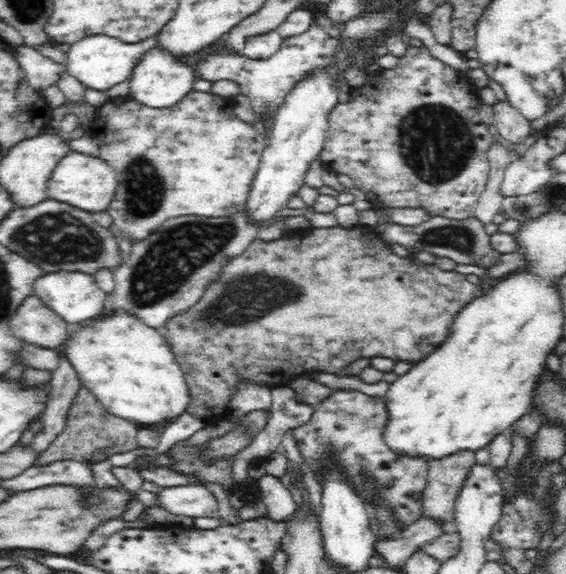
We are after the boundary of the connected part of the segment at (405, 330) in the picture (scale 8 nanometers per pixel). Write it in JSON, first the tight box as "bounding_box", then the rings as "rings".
{"bounding_box":[162,225,486,424],"rings":[[[340,225],[332,228],[311,228],[308,236],[294,236],[294,238],[285,239],[282,237],[268,242],[262,241],[260,238],[254,239],[244,252],[230,259],[222,267],[217,280],[208,286],[199,301],[187,311],[170,317],[170,320],[163,324],[162,331],[175,354],[177,363],[184,372],[188,388],[190,388],[191,401],[188,412],[210,424],[210,416],[224,416],[222,410],[228,408],[228,406],[216,406],[216,404],[228,404],[230,398],[234,398],[237,394],[239,385],[243,381],[270,388],[270,386],[288,384],[288,380],[292,380],[304,372],[310,372],[310,370],[339,375],[344,366],[348,366],[358,358],[392,357],[397,361],[406,360],[416,364],[430,356],[430,353],[444,342],[446,333],[450,332],[450,319],[453,319],[455,313],[462,309],[470,299],[479,297],[482,291],[486,290],[479,285],[469,283],[461,273],[442,270],[434,263],[425,265],[414,257],[400,258],[380,238],[376,238],[374,234],[368,234],[368,232],[360,232],[360,228],[341,227]]]}

